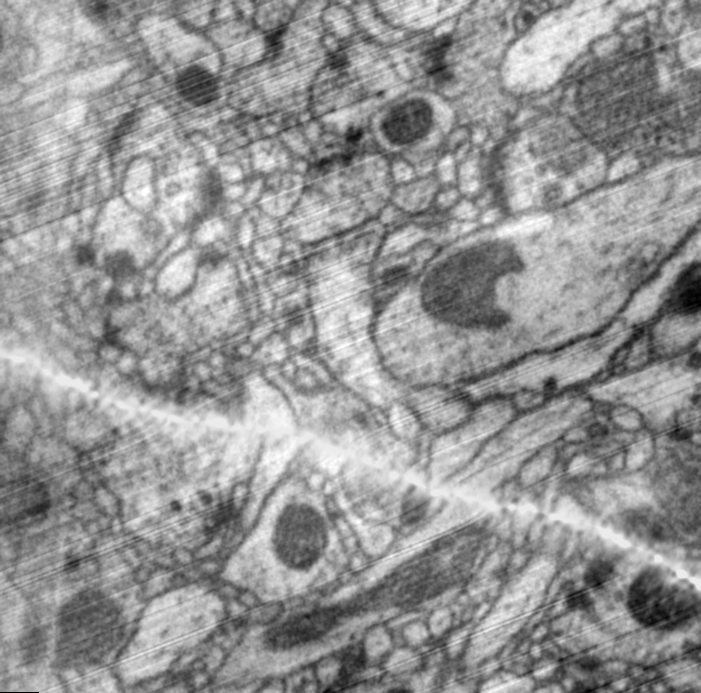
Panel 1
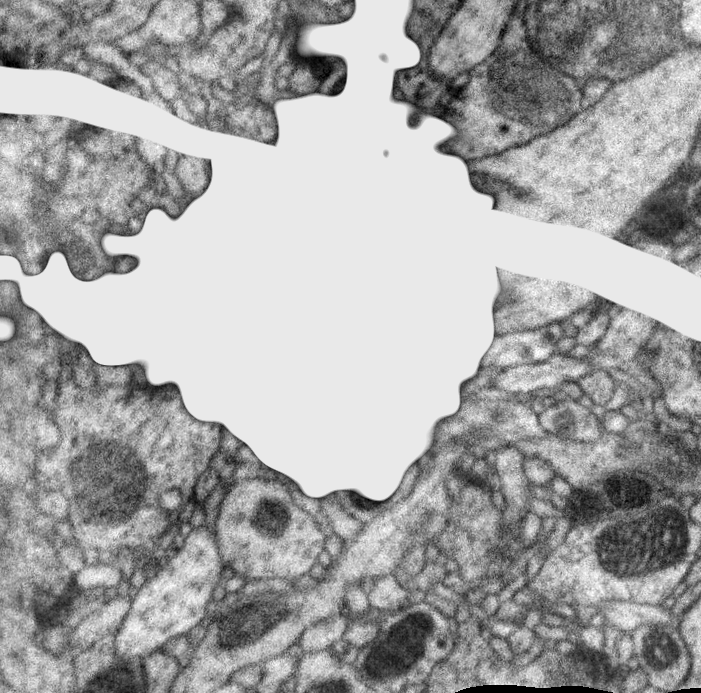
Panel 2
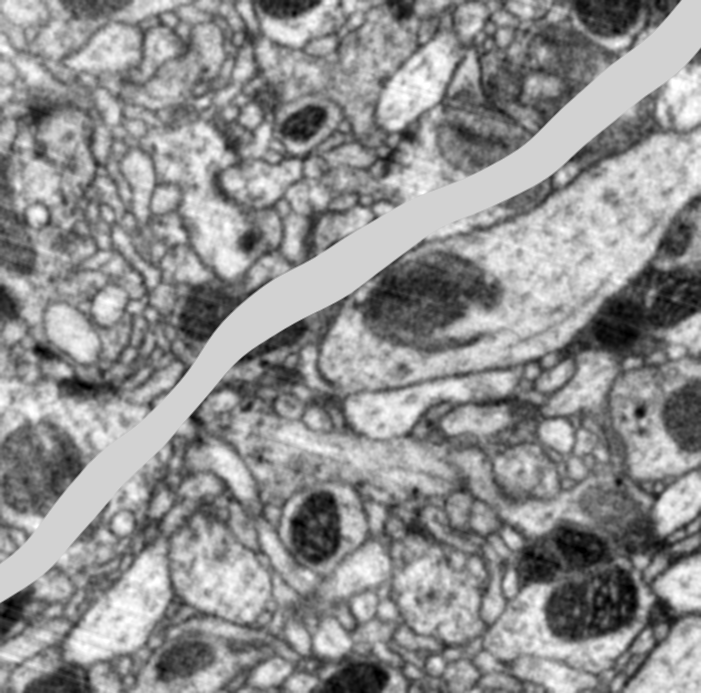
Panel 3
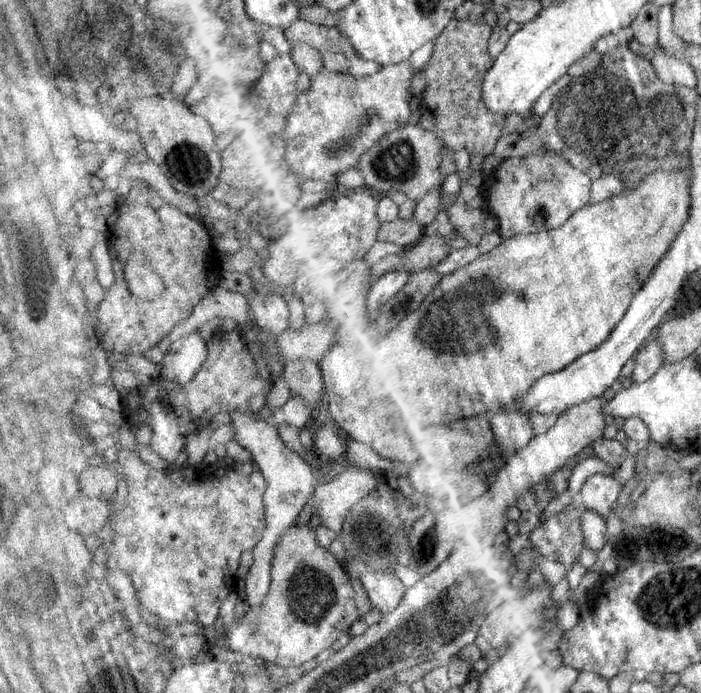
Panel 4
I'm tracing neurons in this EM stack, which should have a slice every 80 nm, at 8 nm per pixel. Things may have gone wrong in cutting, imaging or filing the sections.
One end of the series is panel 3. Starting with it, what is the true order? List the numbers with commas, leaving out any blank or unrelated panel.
3, 2, 1, 4

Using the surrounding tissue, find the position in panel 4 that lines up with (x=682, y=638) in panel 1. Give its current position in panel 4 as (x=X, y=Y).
(x=692, y=638)

